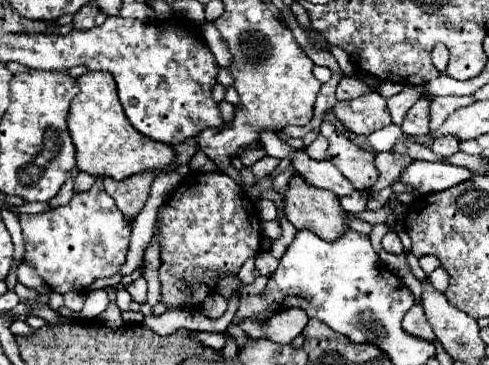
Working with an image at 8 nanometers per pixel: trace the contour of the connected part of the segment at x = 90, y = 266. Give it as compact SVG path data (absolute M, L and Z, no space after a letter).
M98 178L88 192L74 194L66 206L40 214L22 214L18 218L26 242L24 262L36 268L52 292L84 292L94 280L118 274L126 260L130 226L112 196L106 194L102 178Z

